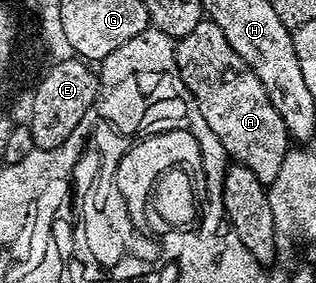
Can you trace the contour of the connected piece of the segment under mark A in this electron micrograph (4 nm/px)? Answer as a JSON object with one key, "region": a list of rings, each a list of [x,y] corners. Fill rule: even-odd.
{"region":[[[207,18],[194,26],[190,34],[179,37],[174,47],[182,82],[186,82],[198,102],[206,126],[218,134],[218,142],[222,142],[224,151],[235,163],[247,166],[258,177],[258,182],[266,186],[272,184],[274,178],[278,178],[278,170],[282,170],[282,162],[286,162],[290,137],[282,114],[274,110],[274,102],[270,102],[270,94],[266,94],[266,86],[258,82],[258,74],[242,62],[234,46],[226,42],[226,34]]]}

